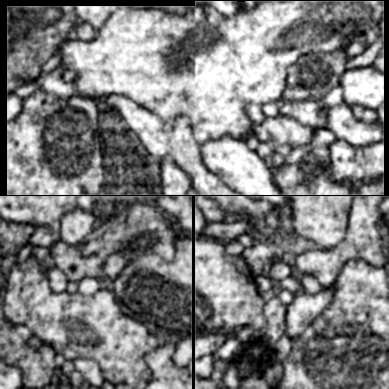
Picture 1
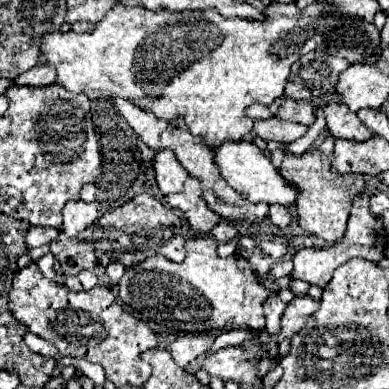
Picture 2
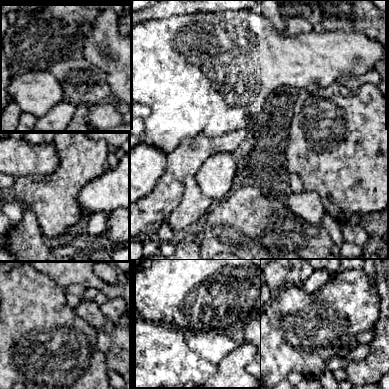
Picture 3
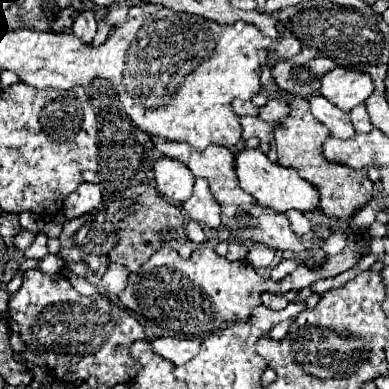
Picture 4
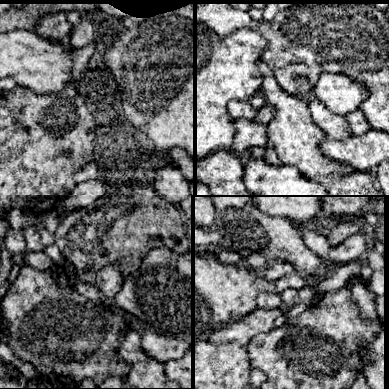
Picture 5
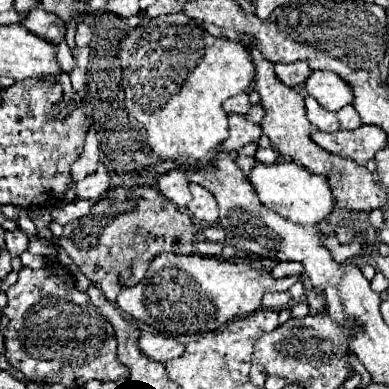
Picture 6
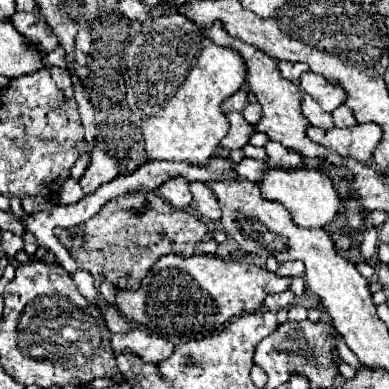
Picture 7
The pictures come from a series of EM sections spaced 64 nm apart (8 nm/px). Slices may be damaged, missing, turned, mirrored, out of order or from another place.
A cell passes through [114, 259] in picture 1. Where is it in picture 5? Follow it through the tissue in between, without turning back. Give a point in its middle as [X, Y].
[110, 281]

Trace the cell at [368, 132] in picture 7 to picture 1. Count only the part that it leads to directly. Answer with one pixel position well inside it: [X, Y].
[347, 163]

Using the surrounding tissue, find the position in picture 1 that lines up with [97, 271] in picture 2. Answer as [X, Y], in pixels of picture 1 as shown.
[94, 272]

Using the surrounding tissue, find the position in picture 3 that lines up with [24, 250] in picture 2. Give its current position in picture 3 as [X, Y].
[362, 248]

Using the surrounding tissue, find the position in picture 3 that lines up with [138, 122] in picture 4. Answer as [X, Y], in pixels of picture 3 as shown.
[253, 122]

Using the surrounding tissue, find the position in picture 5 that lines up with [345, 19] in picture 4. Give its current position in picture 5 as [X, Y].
[347, 22]

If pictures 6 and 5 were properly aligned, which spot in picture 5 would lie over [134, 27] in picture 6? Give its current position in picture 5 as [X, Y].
[132, 30]

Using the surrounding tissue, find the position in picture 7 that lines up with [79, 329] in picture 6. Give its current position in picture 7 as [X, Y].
[79, 329]

